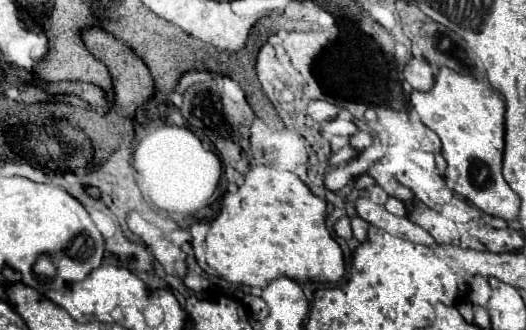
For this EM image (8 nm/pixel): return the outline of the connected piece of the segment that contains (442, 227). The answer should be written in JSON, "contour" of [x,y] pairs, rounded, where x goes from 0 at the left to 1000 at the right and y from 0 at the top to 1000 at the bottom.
{"contour":[[[785,606],[781,618],[774,618],[774,655],[800,679],[804,691],[816,697],[816,709],[827,727],[838,727],[838,739],[869,739],[873,715],[869,715],[869,685],[865,673],[842,661],[838,648],[831,648],[827,636],[812,630],[808,618],[800,618],[797,606]]]}

